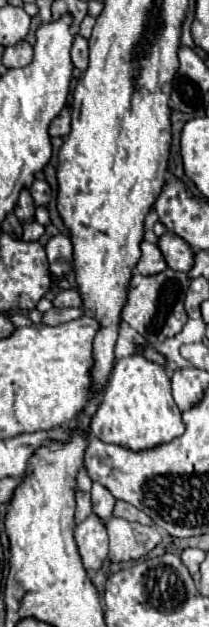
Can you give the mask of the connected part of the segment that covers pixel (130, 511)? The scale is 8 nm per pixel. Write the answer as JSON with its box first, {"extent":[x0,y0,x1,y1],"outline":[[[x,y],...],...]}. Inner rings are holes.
{"extent":[114,501,152,525],"outline":[[[120,501],[120,503],[116,505],[114,517],[122,517],[122,519],[126,519],[126,521],[138,521],[138,523],[142,523],[142,525],[152,525],[152,519],[150,519],[148,515],[144,515],[140,509],[136,509],[134,505],[124,503],[124,501]]]}

